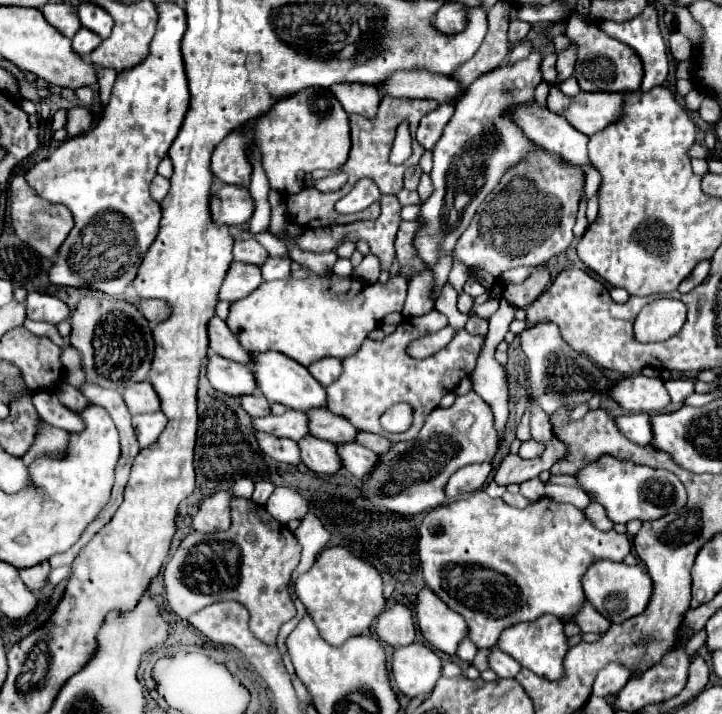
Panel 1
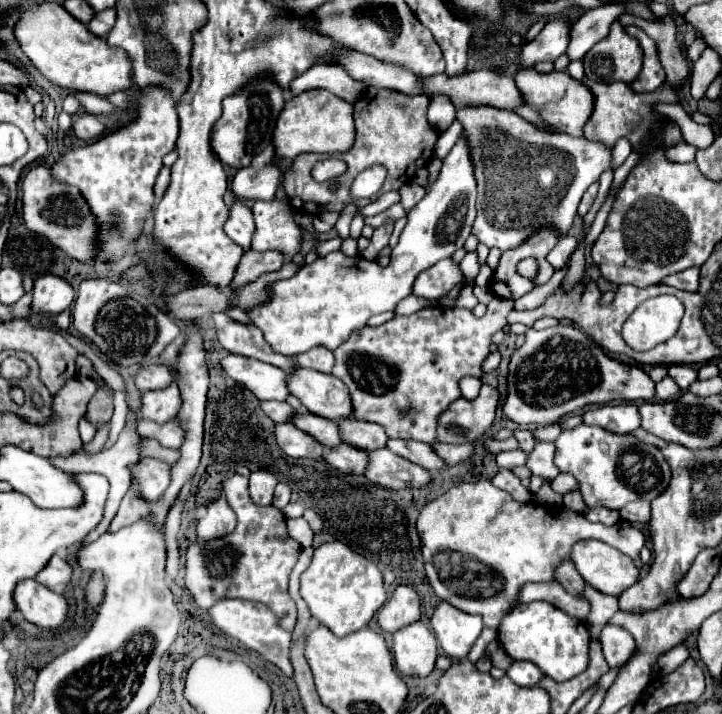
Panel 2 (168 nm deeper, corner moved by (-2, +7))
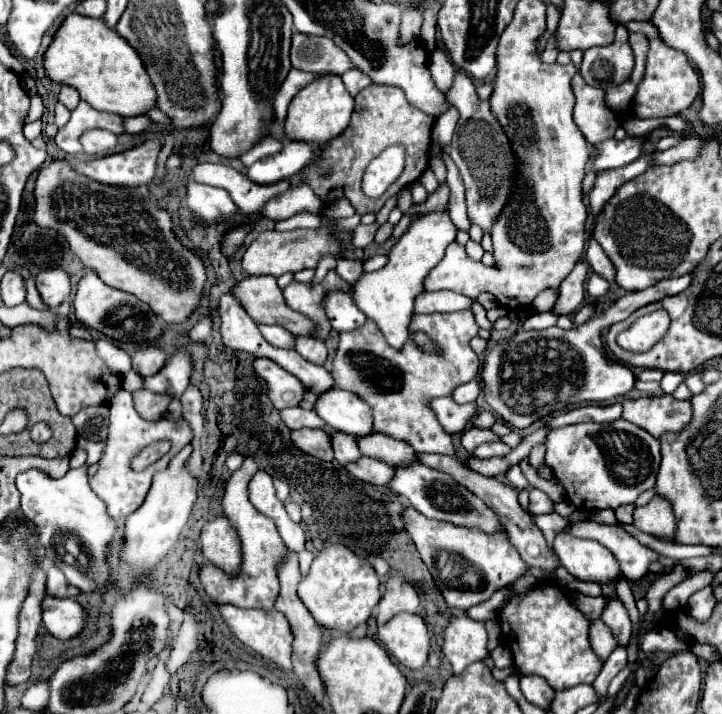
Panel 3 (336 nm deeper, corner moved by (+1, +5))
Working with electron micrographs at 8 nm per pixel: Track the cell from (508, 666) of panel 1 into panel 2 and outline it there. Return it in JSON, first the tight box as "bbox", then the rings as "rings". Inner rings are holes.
{"bbox":[506,661,542,687],"rings":[[[514,661],[512,667],[506,671],[506,675],[520,687],[536,687],[540,677],[542,677],[542,671],[530,663],[530,661]]]}

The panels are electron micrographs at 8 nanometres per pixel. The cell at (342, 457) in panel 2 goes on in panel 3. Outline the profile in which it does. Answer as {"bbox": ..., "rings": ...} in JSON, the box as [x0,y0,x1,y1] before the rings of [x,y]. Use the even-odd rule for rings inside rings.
{"bbox":[345,457,393,485],"rings":[[[359,457],[353,463],[345,463],[345,469],[355,479],[371,485],[387,485],[387,479],[391,479],[391,471],[393,471],[393,467],[389,467],[387,463],[371,457],[363,457],[363,459]]]}

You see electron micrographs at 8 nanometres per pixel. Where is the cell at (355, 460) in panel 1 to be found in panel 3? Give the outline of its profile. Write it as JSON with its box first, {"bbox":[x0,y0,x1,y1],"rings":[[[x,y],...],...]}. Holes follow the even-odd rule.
{"bbox":[387,463,503,531],"rings":[[[421,463],[395,467],[395,475],[387,483],[387,487],[391,491],[395,491],[397,495],[405,497],[411,507],[421,511],[429,519],[441,519],[441,521],[451,521],[451,523],[459,523],[459,525],[469,525],[469,527],[483,527],[483,531],[503,529],[497,515],[479,497],[471,495],[471,491],[467,491],[459,483],[455,483],[451,479],[451,475],[425,467]]]}

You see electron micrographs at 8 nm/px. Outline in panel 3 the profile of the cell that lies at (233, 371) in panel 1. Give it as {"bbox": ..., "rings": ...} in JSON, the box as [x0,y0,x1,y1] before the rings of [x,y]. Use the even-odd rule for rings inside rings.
{"bbox":[253,359,305,409],"rings":[[[255,359],[253,371],[259,379],[265,381],[267,395],[275,409],[295,407],[303,399],[305,393],[303,383],[299,383],[299,379],[295,379],[291,373],[283,371],[279,365],[271,363],[269,359]]]}

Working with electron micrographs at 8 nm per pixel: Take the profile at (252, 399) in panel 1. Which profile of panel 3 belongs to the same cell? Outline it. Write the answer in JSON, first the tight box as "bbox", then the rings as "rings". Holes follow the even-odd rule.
{"bbox":[279,407,325,429],"rings":[[[287,407],[279,411],[281,421],[289,429],[303,429],[303,427],[325,427],[323,419],[315,415],[315,411],[305,411],[301,407]]]}

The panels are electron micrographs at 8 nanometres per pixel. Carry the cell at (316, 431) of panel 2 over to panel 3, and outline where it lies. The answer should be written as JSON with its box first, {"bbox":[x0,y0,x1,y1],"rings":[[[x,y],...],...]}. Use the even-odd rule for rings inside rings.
{"bbox":[325,427,361,465],"rings":[[[325,427],[325,431],[331,435],[331,447],[333,447],[333,455],[335,459],[343,465],[349,461],[355,461],[361,457],[359,449],[357,449],[357,441],[353,435],[341,433],[341,431],[333,431],[331,427]]]}

